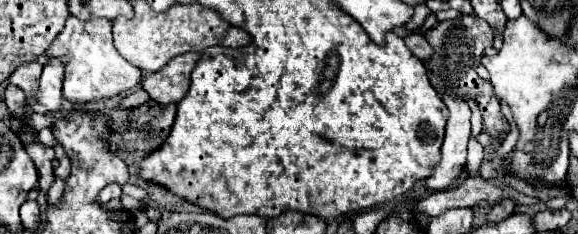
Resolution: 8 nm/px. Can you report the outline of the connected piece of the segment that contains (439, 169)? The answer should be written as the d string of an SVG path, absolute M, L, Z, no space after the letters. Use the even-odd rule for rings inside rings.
M443 94L443 102L449 108L449 120L445 130L445 140L441 148L441 162L433 168L433 176L425 180L429 190L445 190L453 186L455 178L461 174L467 156L467 140L471 136L471 110L459 96Z

